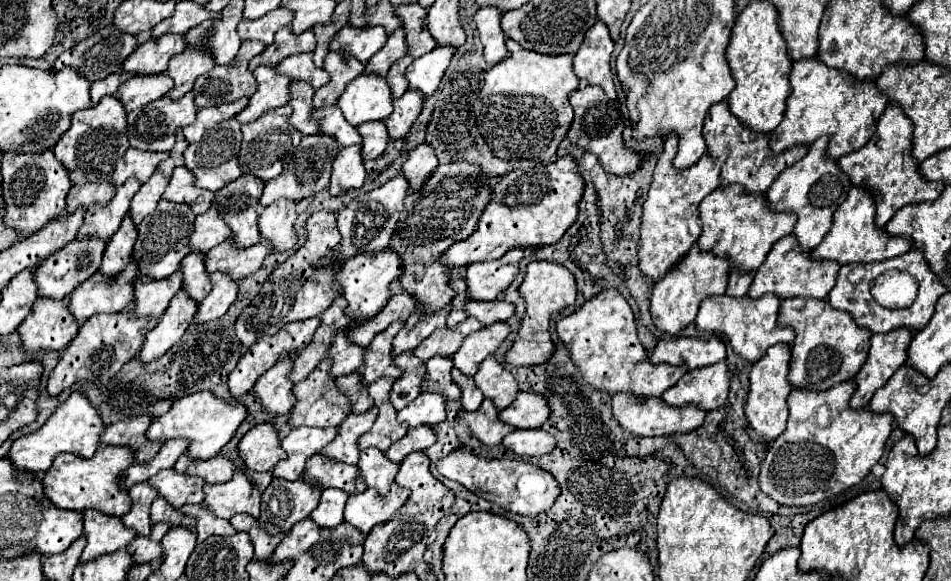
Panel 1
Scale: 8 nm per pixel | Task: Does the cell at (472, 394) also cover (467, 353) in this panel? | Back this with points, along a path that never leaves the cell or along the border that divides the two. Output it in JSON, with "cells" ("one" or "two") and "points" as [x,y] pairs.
{"cells":"two","points":[[454,366],[457,369],[459,369],[461,373],[474,377]]}

